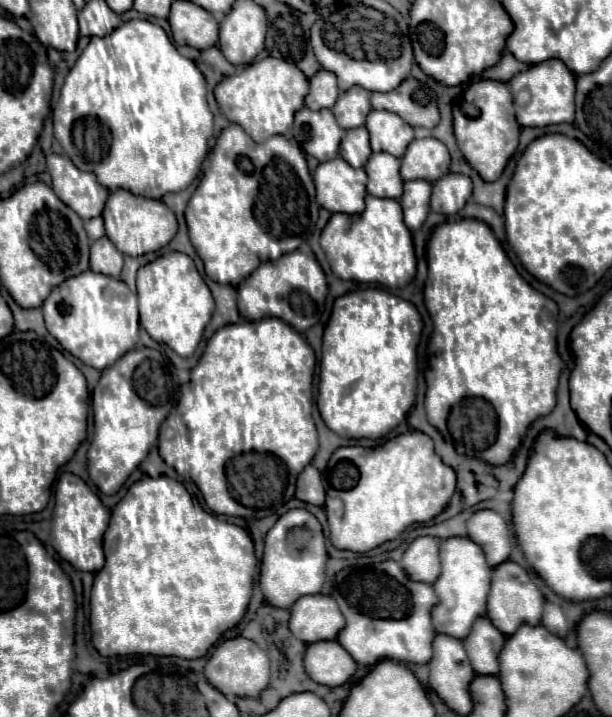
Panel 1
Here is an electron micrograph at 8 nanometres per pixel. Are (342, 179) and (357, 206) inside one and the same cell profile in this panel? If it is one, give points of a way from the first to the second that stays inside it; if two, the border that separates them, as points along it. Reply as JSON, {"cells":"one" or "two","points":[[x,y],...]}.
{"cells":"one","points":[[345,190]]}

